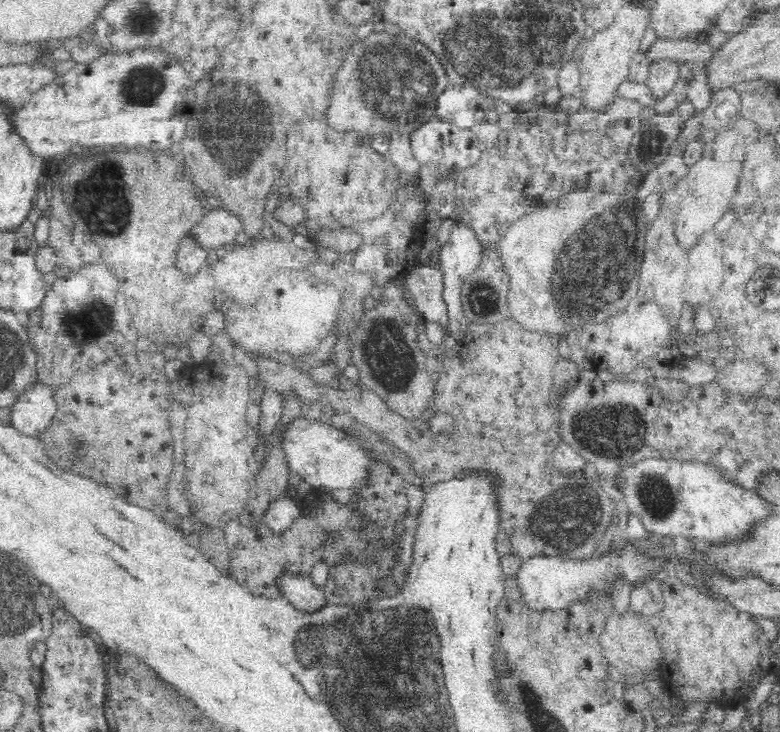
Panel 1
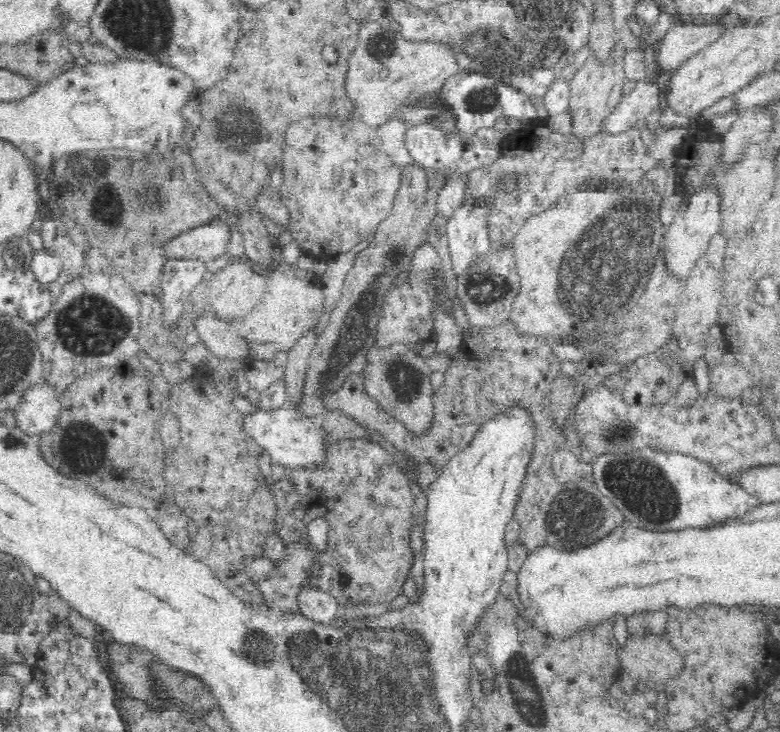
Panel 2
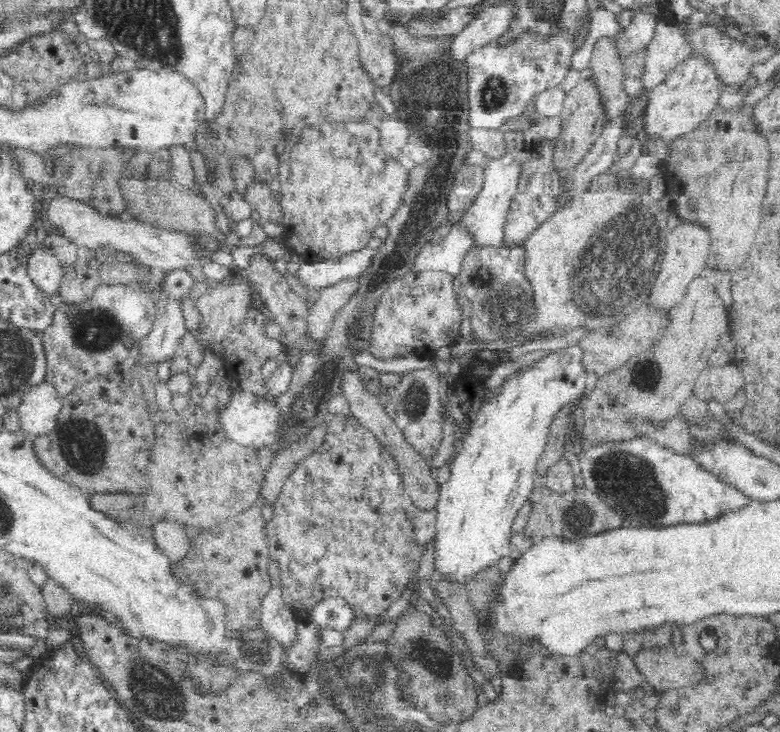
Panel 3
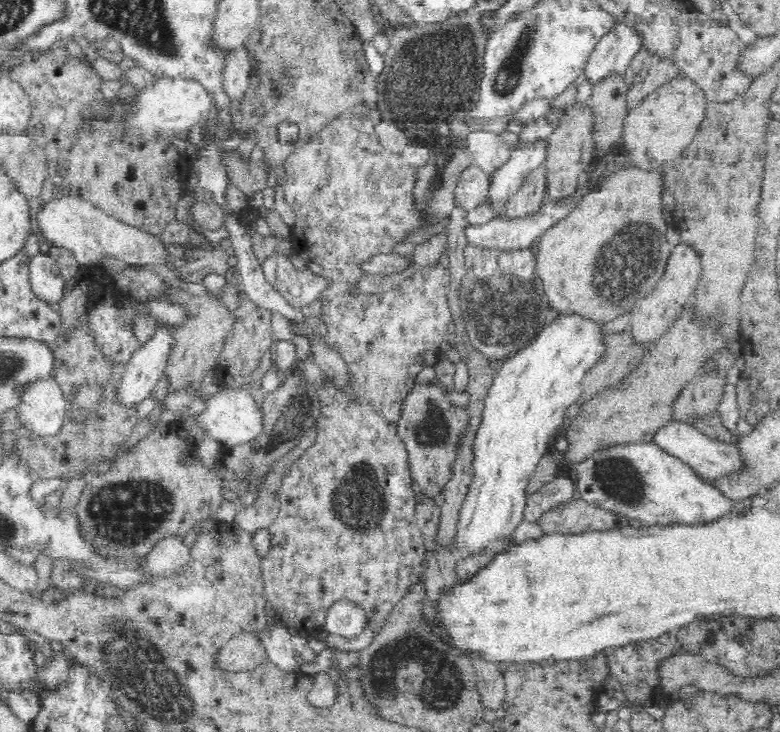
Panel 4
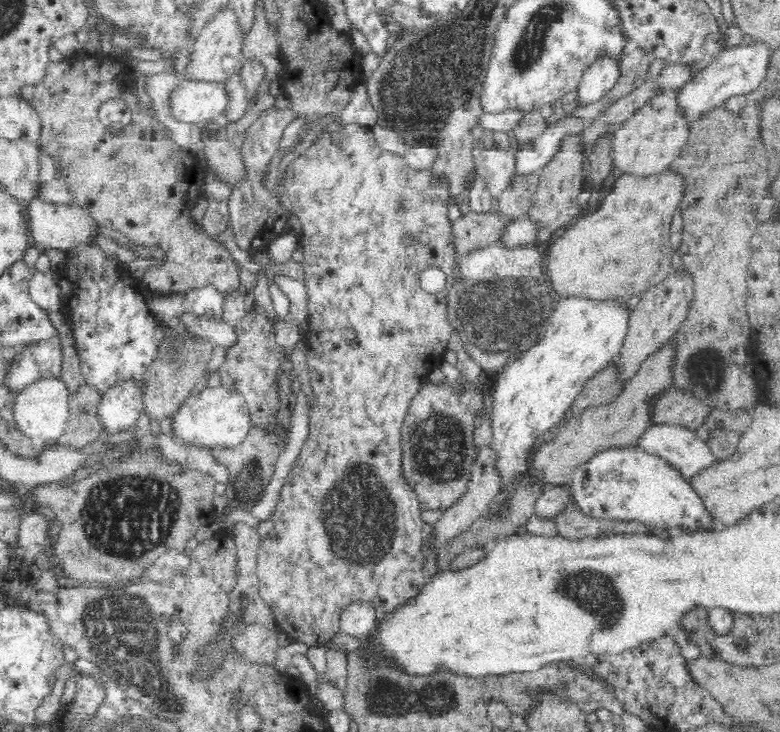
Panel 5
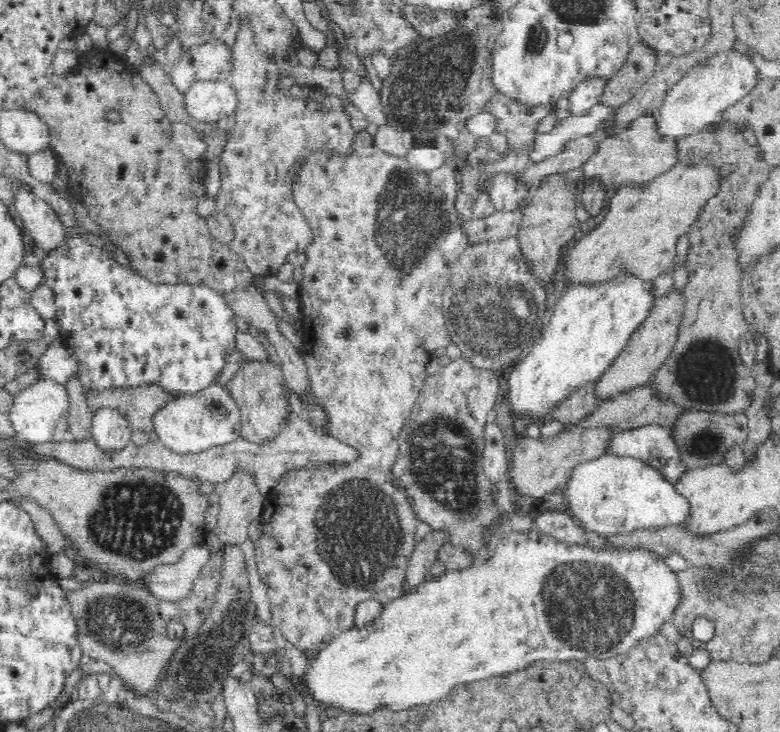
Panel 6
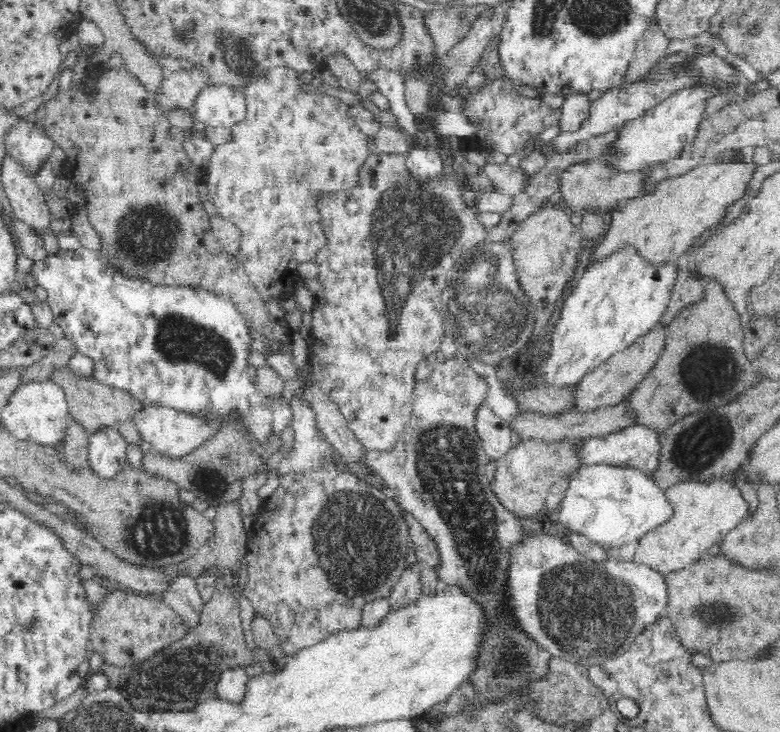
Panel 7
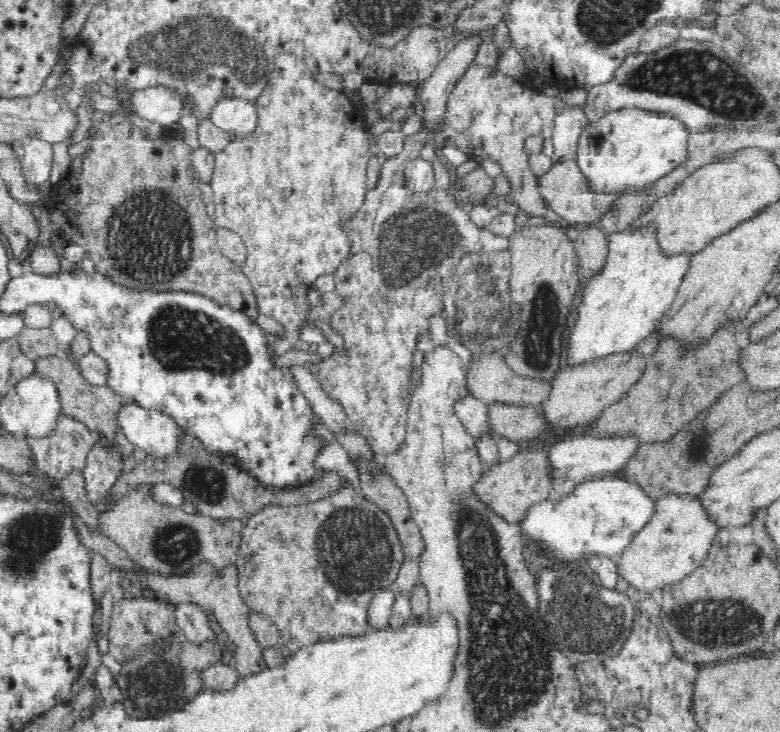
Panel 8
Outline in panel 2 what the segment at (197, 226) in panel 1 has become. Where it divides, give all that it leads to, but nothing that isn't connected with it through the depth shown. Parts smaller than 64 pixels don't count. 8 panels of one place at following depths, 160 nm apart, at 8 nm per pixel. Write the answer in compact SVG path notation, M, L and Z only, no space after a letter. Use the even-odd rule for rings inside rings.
M212 219L208 224L188 229L166 244L173 258L199 260L203 263L225 256L233 225L224 219Z

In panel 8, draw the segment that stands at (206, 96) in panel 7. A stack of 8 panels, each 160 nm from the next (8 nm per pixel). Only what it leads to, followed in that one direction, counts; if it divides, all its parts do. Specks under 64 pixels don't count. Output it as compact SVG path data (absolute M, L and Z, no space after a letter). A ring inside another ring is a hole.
M235 96L217 98L209 107L207 117L233 137L247 135L257 123L255 103Z

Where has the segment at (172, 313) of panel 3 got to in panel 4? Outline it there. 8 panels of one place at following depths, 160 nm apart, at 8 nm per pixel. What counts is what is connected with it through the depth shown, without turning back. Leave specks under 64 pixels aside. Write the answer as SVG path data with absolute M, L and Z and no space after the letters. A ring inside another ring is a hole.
M167 323L156 324L150 340L142 343L140 349L132 353L129 362L125 364L125 373L119 381L119 397L124 404L137 406L150 396L157 382L164 375L164 368L168 364L172 348L174 348L174 338L175 333L172 325Z

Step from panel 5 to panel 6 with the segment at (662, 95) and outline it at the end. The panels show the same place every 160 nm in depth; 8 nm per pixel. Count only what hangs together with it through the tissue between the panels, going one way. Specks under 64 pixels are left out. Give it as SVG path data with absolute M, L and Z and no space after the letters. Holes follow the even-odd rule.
M646 112L631 120L628 126L606 137L600 142L594 156L590 156L582 167L584 178L588 175L604 179L607 190L617 190L626 183L647 184L659 174L678 163L676 140L660 133L657 112Z

